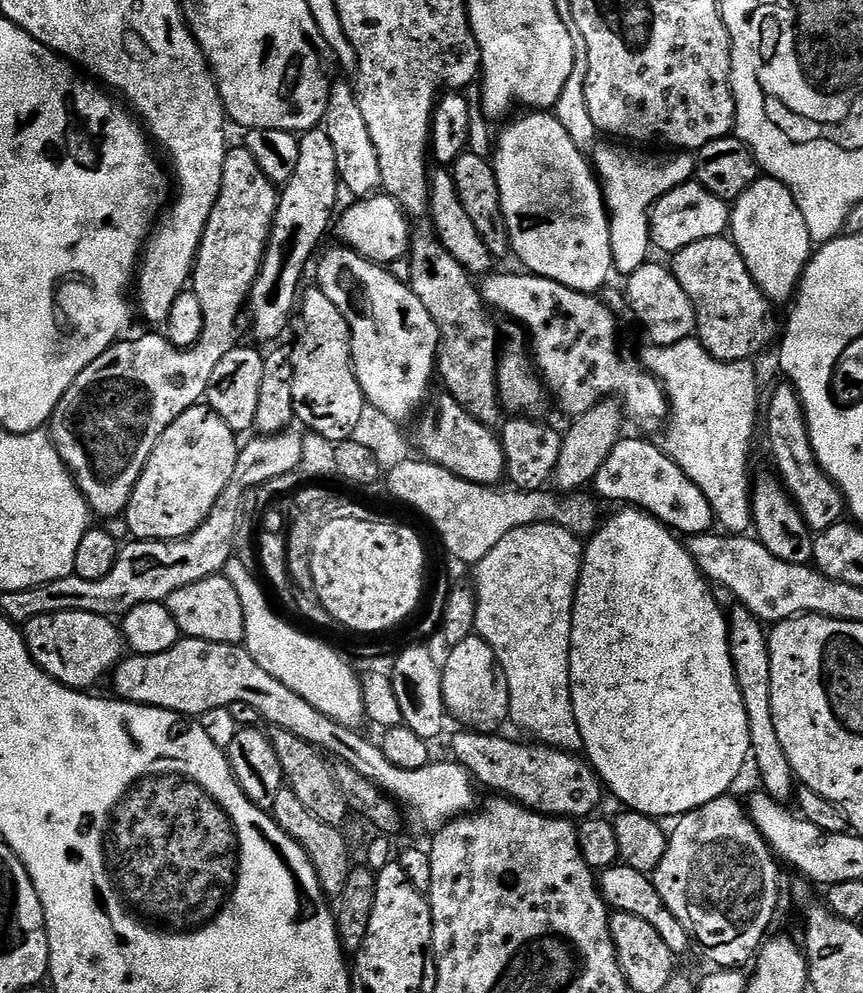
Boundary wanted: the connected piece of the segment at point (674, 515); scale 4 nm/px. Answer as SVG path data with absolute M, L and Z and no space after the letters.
M621 438L614 450L610 450L606 462L602 462L602 470L598 470L592 480L591 487L597 492L595 495L601 501L617 500L620 503L617 505L638 508L684 538L711 533L714 517L706 494L686 478L684 471L657 443L654 445L646 441L649 439L640 439L644 440Z

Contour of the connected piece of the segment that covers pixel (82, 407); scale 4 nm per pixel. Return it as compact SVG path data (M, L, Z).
M236 146L229 147L226 158L222 162L222 190L218 190L218 202L214 202L214 210L210 210L210 222L206 222L206 230L202 234L202 242L196 255L196 265L192 267L191 287L196 290L204 288L204 292L202 291L204 329L200 335L200 341L193 348L178 349L173 348L167 339L164 338L160 338L157 344L135 344L134 341L128 340L129 338L121 339L108 348L106 354L94 358L94 362L90 362L90 366L86 366L86 370L82 370L82 374L78 374L78 378L74 378L70 390L66 390L66 394L58 402L56 409L52 411L52 419L50 421L52 444L58 450L62 462L68 468L68 473L72 476L72 480L78 490L84 495L84 501L88 503L89 513L93 517L123 517L127 513L130 494L134 494L134 486L138 482L138 478L142 474L142 470L146 466L146 462L150 458L150 454L154 450L158 438L162 438L166 426L170 426L170 422L174 422L174 418L178 418L186 410L190 410L195 404L201 403L207 397L208 387L210 386L210 374L214 374L214 366L218 366L218 362L222 362L222 358L226 358L226 354L230 354L230 350L237 347L236 323L240 320L240 312L242 316L242 313L245 311L248 298L252 295L252 287L258 278L258 270L262 266L262 258L268 245L272 223L276 217L277 199L277 185L273 184L270 178L266 178L266 174L262 174L262 166L258 166L258 162L254 162L254 156L250 154L250 150L243 146L237 146L237 148Z

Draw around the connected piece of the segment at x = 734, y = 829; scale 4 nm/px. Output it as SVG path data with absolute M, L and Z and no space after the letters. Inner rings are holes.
M732 794L690 810L675 824L666 854L651 873L652 883L670 914L686 926L697 945L704 947L712 966L720 970L743 969L743 964L759 953L776 916L781 865L748 819L747 807Z

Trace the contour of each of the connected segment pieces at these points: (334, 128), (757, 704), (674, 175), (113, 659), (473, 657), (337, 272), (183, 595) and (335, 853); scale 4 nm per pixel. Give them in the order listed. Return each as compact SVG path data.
M337 79L333 83L322 128L334 146L337 174L343 191L348 191L352 198L367 198L373 195L381 187L376 151L362 122L362 110L358 106L355 87L349 81L347 84L346 81Z
M736 606L736 609L730 612L728 616L730 662L734 666L734 678L738 682L738 690L742 694L742 706L746 706L746 722L750 730L752 747L750 760L753 765L756 763L756 772L760 775L759 787L780 804L787 805L797 791L798 781L790 766L790 758L786 758L786 750L782 750L778 729L774 727L768 638L769 633L765 625L751 610Z
M604 142L590 160L604 189L604 202L608 210L608 225L612 239L612 266L624 278L632 276L643 264L649 263L648 248L653 247L648 233L648 214L663 196L678 186L689 183L696 174L696 158L688 150L672 150L669 156L647 156L647 151L627 152L615 148L615 143Z
M67 612L66 614L42 614L42 618L34 618L28 624L23 625L22 631L34 662L47 676L68 688L92 690L95 689L92 687L104 675L105 679L126 655L126 645L121 629L117 625L115 628L112 624L115 623L106 616L85 612Z
M473 634L470 638L466 638L466 642L458 642L458 646L448 648L446 654L448 657L443 657L442 660L442 694L448 707L449 717L473 732L499 733L500 727L509 723L510 694L506 678L500 670L500 663L494 658L494 650L490 650L490 646L482 637Z
M335 246L324 257L319 257L315 283L342 310L342 318L350 326L352 335L352 369L356 372L356 381L365 401L376 407L386 417L397 422L408 420L424 404L428 396L428 387L437 375L436 351L440 345L440 331L430 318L430 310L422 306L418 294L414 294L407 283L392 276L387 267L373 264L362 258L352 248Z
M223 574L202 578L192 585L175 590L167 598L170 614L174 614L174 622L178 622L181 633L193 640L218 642L219 644L238 644L244 642L244 615L242 602L238 598L238 590Z
M286 786L278 790L278 798L274 798L270 815L282 830L286 830L286 834L290 834L290 838L294 838L294 842L298 842L298 846L302 846L302 850L306 850L314 866L314 874L318 874L318 882L324 895L329 898L340 897L354 867L352 856L348 853L348 840L343 836L343 831L314 818L314 814L310 814L310 810L306 810L306 806L298 802L294 790Z

